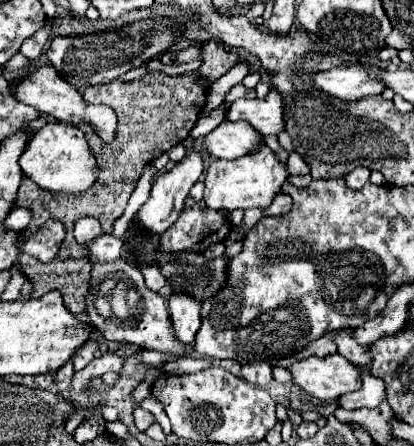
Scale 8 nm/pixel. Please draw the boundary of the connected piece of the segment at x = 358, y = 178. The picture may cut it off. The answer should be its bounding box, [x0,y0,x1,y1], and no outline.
[345,168,369,190]

